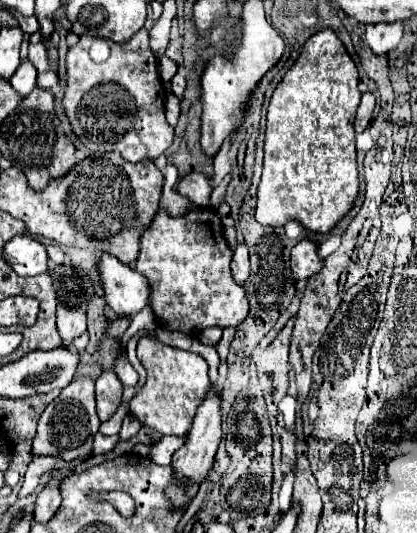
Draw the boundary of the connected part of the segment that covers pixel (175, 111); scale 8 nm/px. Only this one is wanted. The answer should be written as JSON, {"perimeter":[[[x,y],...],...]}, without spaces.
{"perimeter":[[[168,94],[164,104],[165,116],[170,126],[176,126],[180,115],[180,99],[173,94]]]}

